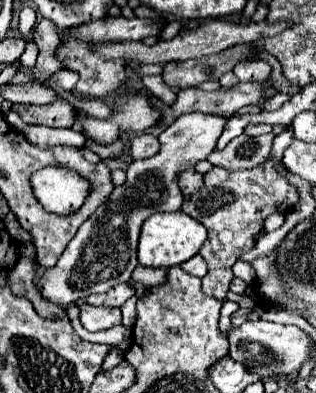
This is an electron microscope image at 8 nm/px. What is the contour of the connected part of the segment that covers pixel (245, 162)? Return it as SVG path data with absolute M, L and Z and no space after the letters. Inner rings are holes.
M243 133L233 139L223 151L215 149L209 155L209 161L225 169L253 169L269 157L273 139L273 133L265 133L259 137L249 137Z

